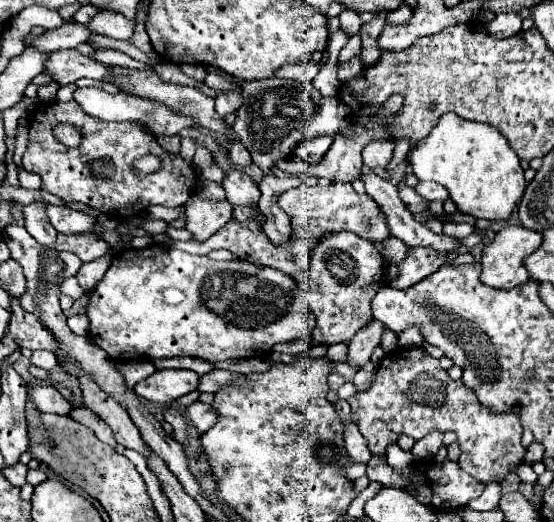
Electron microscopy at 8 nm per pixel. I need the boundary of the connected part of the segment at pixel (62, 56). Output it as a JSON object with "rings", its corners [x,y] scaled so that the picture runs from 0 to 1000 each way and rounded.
{"rings":[[[116,94],[116,98],[97,98],[87,105],[87,125],[79,125],[79,140],[87,140],[101,159],[123,163],[141,155],[144,148],[162,148],[162,151],[199,151],[199,128],[184,125],[137,94]]]}

